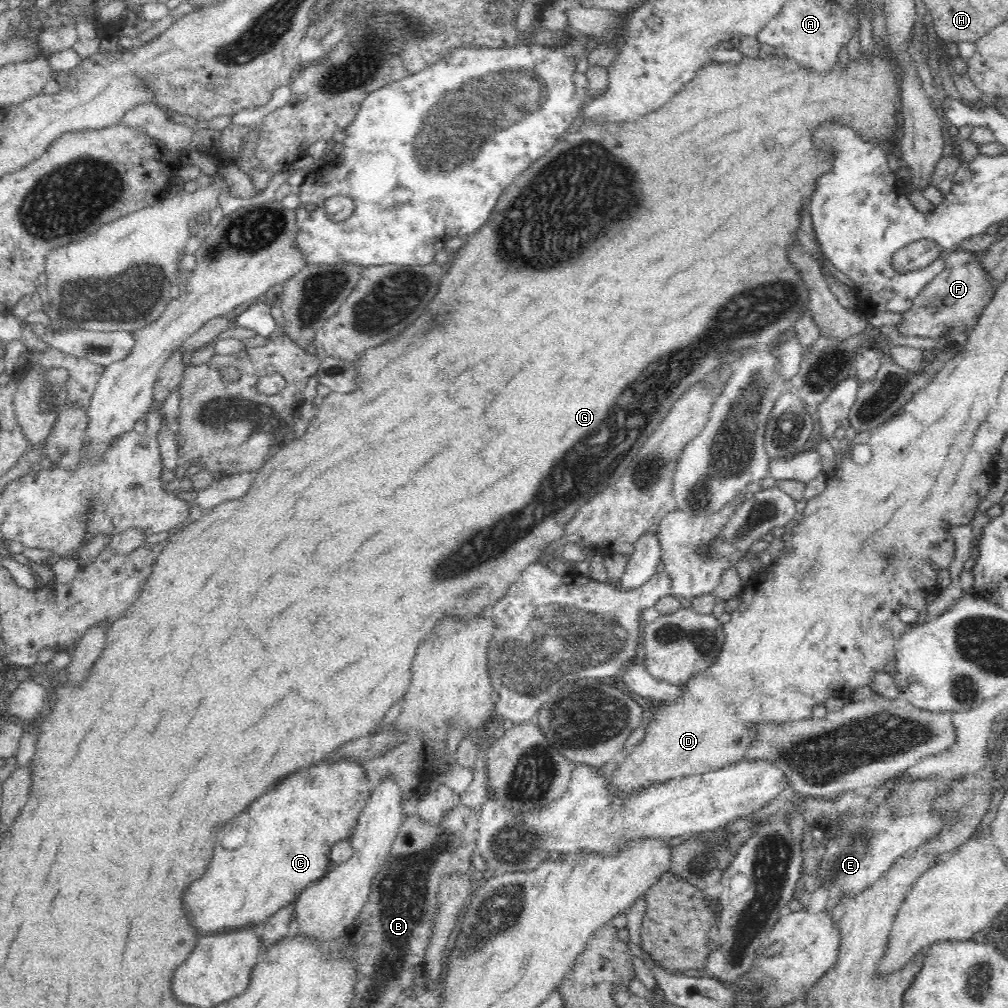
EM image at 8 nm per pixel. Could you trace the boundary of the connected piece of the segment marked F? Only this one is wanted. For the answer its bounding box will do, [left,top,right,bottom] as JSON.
[893,250,996,338]

